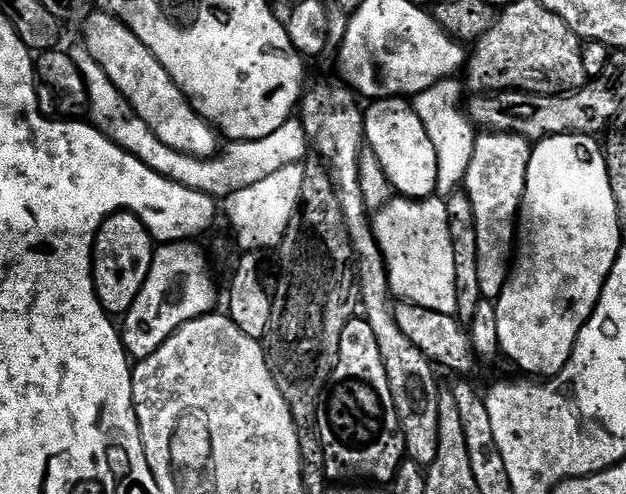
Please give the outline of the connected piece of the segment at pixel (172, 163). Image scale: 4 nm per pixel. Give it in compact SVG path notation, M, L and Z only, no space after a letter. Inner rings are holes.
M84 44L69 47L72 64L80 68L80 76L84 76L84 84L88 88L89 121L104 136L108 136L120 148L124 148L132 156L136 156L152 172L172 180L176 184L184 184L193 190L202 190L215 200L225 200L232 192L240 192L240 188L248 188L265 180L280 168L288 168L288 164L299 164L307 157L308 139L302 127L301 117L289 118L283 126L276 128L272 136L264 136L261 140L248 140L247 142L230 142L221 152L211 158L193 158L184 152L176 152L136 116L132 104L120 96L120 88L108 80L104 68L92 60L88 48Z

